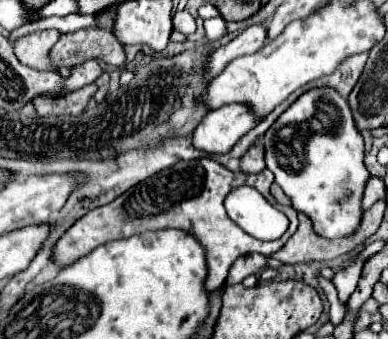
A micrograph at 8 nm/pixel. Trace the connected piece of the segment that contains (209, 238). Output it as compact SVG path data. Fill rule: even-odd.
M212 158L178 162L176 166L166 168L162 172L150 176L148 180L138 182L134 188L130 188L128 192L124 192L110 204L94 208L86 216L76 220L74 226L70 226L54 244L52 262L56 266L64 268L66 264L74 264L74 260L80 260L82 256L86 256L88 252L92 252L94 248L98 248L102 244L130 238L138 232L156 232L156 230L166 230L166 228L178 228L178 230L190 232L206 250L206 264L208 264L206 266L208 268L206 270L206 292L214 292L224 284L228 268L232 266L232 262L238 256L252 254L252 252L270 256L270 254L278 252L288 242L288 238L296 232L296 228L298 228L296 210L274 202L274 198L270 194L272 182L274 182L274 174L270 170L262 170L260 174L230 172L226 166L214 162ZM246 184L254 184L254 188L268 202L272 202L278 210L282 210L290 218L290 228L282 238L278 238L274 242L264 242L264 240L252 238L248 232L244 232L238 224L234 224L230 220L230 216L226 214L226 208L224 208L224 198L228 196L230 190L234 190L238 186L246 186Z

